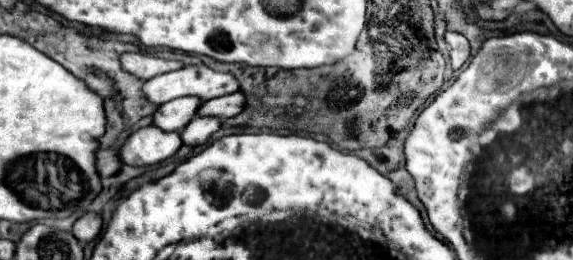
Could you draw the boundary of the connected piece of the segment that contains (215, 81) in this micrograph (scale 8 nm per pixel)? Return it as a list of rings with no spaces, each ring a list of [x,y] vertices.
[[[204,64],[184,66],[180,70],[154,76],[142,86],[144,96],[156,106],[180,96],[196,96],[206,102],[218,96],[234,94],[236,90],[238,82],[232,74],[214,72]]]

